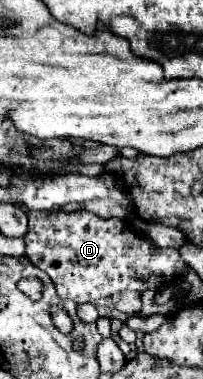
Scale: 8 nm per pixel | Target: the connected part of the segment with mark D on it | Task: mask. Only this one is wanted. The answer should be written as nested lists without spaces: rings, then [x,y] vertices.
[[[61,209],[51,213],[31,211],[27,217],[29,217],[29,231],[23,237],[25,255],[35,267],[43,269],[51,277],[59,299],[73,299],[75,303],[95,303],[103,297],[109,297],[125,289],[143,293],[149,287],[163,287],[165,283],[169,283],[169,279],[177,281],[185,277],[187,263],[181,259],[177,249],[157,247],[157,251],[153,251],[153,245],[143,235],[139,235],[139,231],[135,231],[121,219],[101,219],[89,211],[65,213]]]

